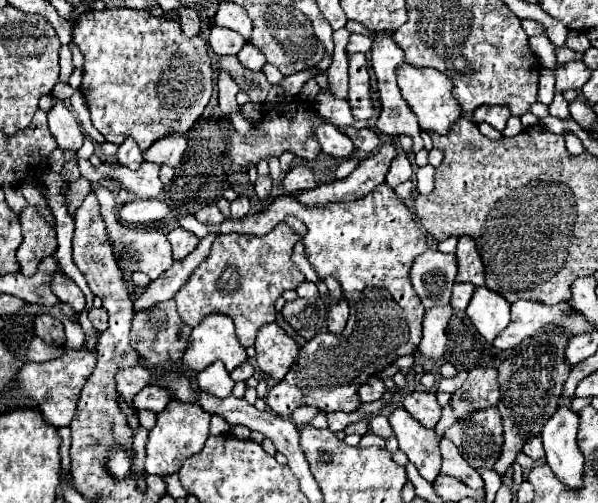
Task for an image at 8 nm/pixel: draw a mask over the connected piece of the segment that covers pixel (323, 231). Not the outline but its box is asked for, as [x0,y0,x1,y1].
[175,184,427,418]

